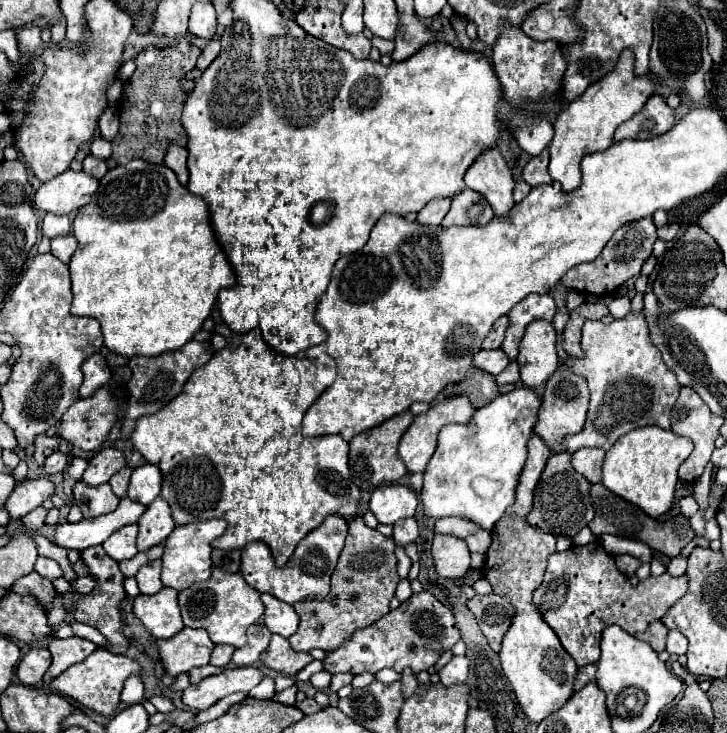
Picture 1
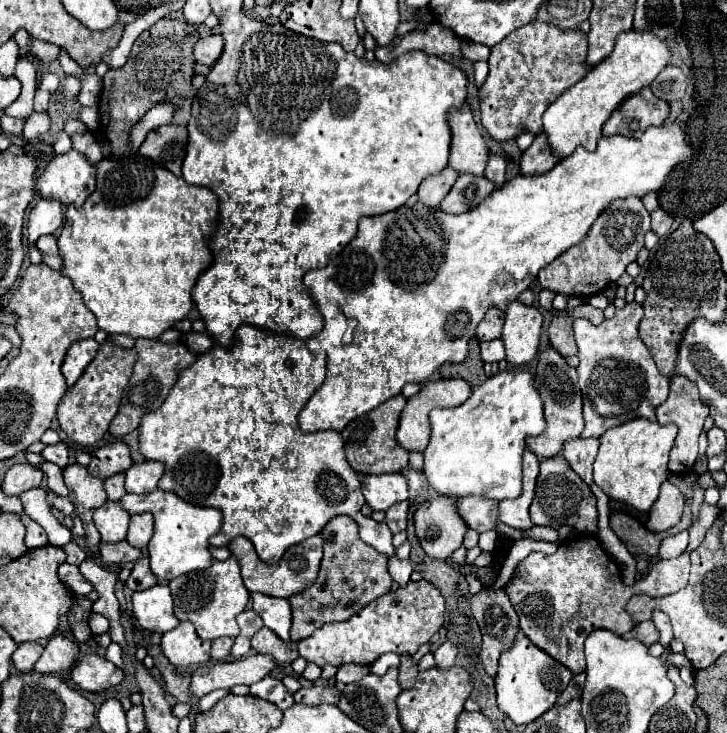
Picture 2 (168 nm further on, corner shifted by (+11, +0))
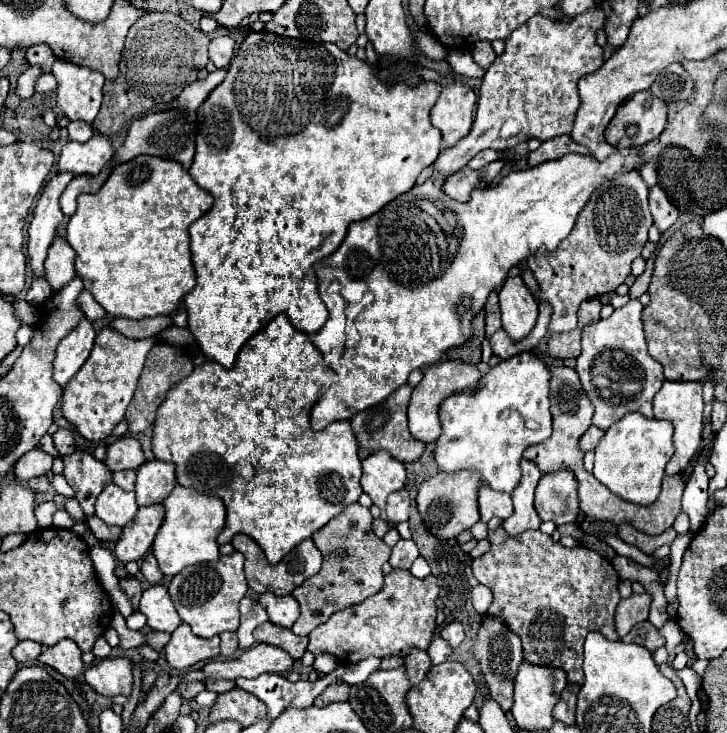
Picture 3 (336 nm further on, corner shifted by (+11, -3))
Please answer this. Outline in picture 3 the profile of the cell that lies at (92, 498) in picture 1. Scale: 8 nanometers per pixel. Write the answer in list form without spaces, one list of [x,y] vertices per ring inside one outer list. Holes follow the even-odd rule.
[[[75,451],[63,459],[65,479],[75,489],[75,499],[81,503],[87,517],[95,513],[93,505],[101,489],[111,481],[111,471],[87,451]]]

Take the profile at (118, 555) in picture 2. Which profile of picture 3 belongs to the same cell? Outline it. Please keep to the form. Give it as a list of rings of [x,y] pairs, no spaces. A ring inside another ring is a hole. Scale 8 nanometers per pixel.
[[[97,515],[89,517],[89,519],[87,519],[87,525],[89,525],[91,533],[93,533],[97,539],[103,539],[103,541],[107,541],[107,539],[119,539],[119,535],[121,535],[121,529],[117,529],[117,527],[113,527],[113,525],[105,525]]]

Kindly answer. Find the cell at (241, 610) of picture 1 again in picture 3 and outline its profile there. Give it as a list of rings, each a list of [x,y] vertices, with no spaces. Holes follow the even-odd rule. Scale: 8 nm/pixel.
[[[235,551],[233,555],[223,555],[215,565],[189,565],[171,579],[171,601],[175,603],[175,609],[183,623],[187,623],[197,637],[209,639],[213,635],[219,635],[223,631],[235,631],[239,627],[239,601],[247,593],[243,561],[245,557]]]

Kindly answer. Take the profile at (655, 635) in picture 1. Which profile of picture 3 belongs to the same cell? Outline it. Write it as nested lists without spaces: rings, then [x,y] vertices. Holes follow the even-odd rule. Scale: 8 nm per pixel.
[[[643,621],[643,623],[637,623],[623,639],[623,643],[637,643],[637,645],[643,645],[647,647],[651,653],[659,647],[665,645],[665,639],[661,637],[661,633],[649,623],[649,621]]]

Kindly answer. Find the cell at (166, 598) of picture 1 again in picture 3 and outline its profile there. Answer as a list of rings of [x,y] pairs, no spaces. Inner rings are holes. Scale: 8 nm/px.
[[[151,585],[143,591],[141,603],[139,603],[139,611],[147,617],[147,625],[153,631],[165,631],[165,633],[173,633],[179,623],[181,617],[175,611],[175,605],[167,593],[165,585]]]

